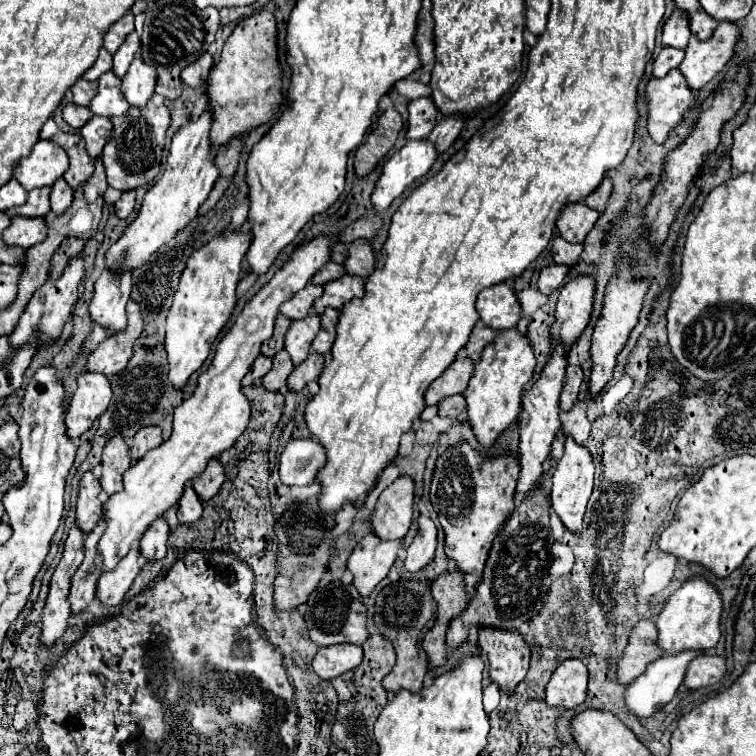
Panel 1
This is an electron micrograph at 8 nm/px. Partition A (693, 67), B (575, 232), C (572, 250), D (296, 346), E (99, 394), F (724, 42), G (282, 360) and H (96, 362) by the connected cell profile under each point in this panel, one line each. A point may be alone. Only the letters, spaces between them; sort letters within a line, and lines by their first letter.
A F
B
C
D
E
G
H

